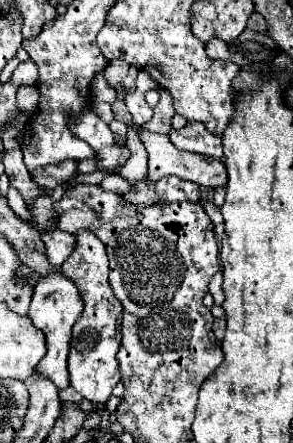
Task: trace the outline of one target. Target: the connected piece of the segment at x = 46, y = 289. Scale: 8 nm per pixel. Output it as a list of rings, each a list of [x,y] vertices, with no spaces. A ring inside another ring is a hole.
[[[54,267],[54,275],[50,275],[50,279],[42,279],[42,283],[34,285],[34,295],[32,295],[32,303],[30,303],[28,315],[30,315],[32,323],[38,329],[44,331],[46,345],[48,345],[48,353],[38,363],[36,371],[40,375],[52,379],[56,387],[60,387],[60,389],[68,387],[66,359],[68,359],[68,347],[70,347],[72,327],[74,327],[74,323],[82,315],[82,297],[78,295],[78,287],[72,283],[72,279],[68,279],[66,275],[62,275],[60,267]]]

